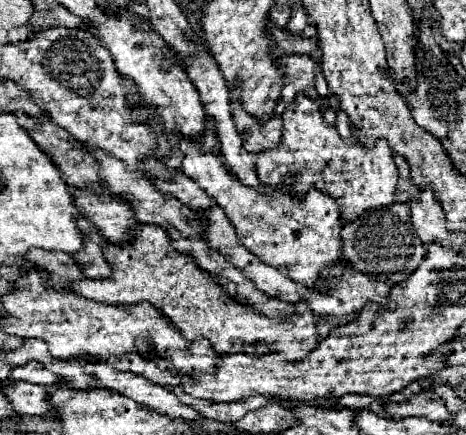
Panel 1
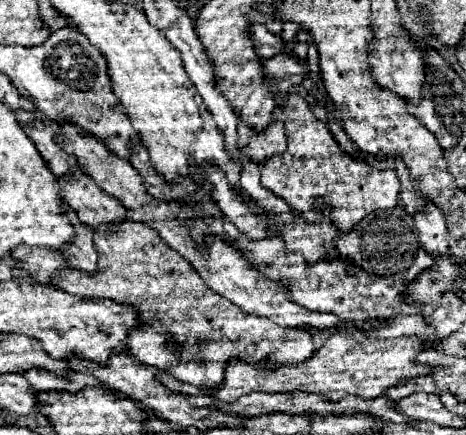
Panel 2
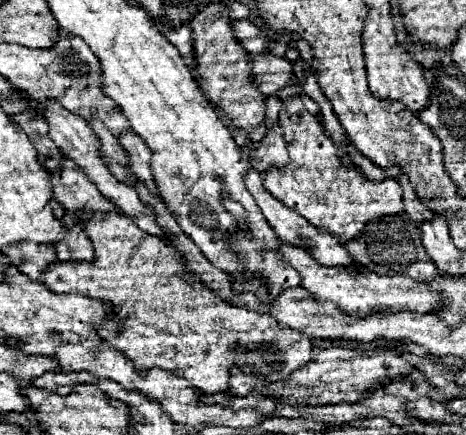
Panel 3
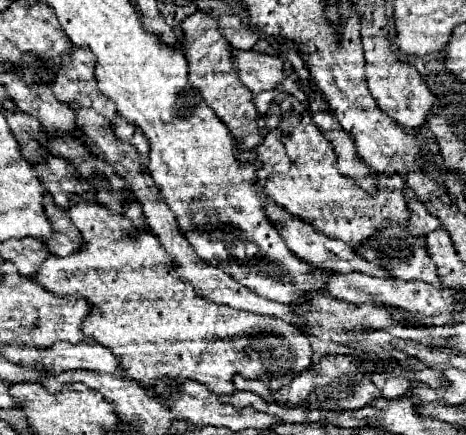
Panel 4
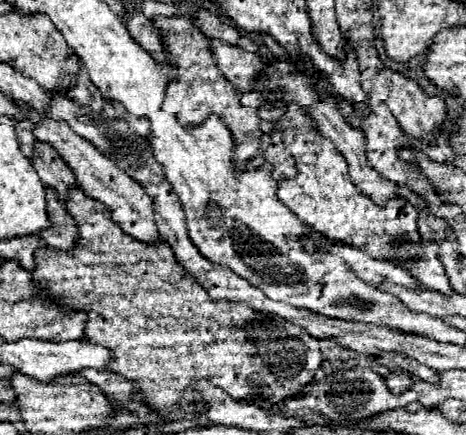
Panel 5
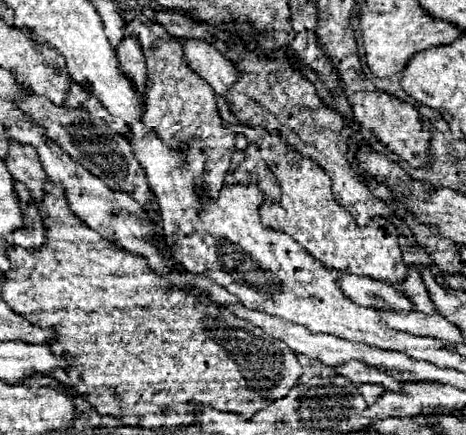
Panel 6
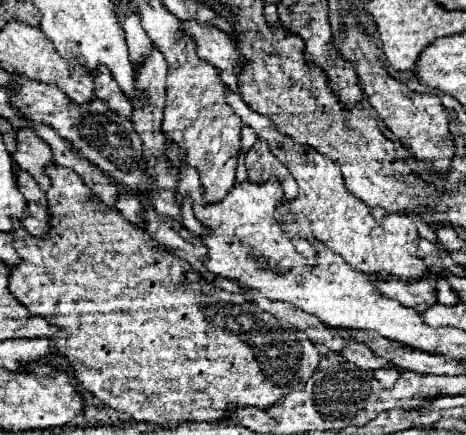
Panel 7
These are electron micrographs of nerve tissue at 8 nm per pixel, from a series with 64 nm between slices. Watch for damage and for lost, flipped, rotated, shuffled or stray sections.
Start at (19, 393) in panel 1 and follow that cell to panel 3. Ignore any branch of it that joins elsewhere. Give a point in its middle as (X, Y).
(0, 392)

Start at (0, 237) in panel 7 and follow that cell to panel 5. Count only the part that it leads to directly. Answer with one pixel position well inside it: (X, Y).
(22, 250)

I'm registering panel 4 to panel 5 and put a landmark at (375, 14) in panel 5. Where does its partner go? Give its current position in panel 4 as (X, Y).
(382, 14)

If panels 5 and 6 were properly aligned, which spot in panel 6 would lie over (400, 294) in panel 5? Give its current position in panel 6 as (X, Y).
(378, 306)

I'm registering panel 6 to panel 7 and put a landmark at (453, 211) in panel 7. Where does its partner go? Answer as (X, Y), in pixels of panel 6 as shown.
(440, 225)

